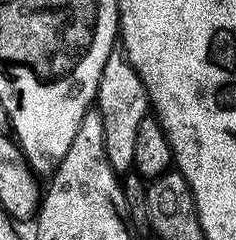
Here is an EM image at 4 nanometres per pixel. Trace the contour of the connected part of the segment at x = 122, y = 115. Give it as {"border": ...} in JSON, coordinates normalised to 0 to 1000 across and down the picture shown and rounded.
{"border":[[[483,213],[470,246],[453,246],[453,279],[436,279],[436,329],[419,329],[403,454],[436,479],[436,546],[453,546],[453,663],[470,663],[470,696],[487,696],[500,729],[559,725],[589,513],[640,483],[640,425],[606,329],[589,329],[525,217]]]}

